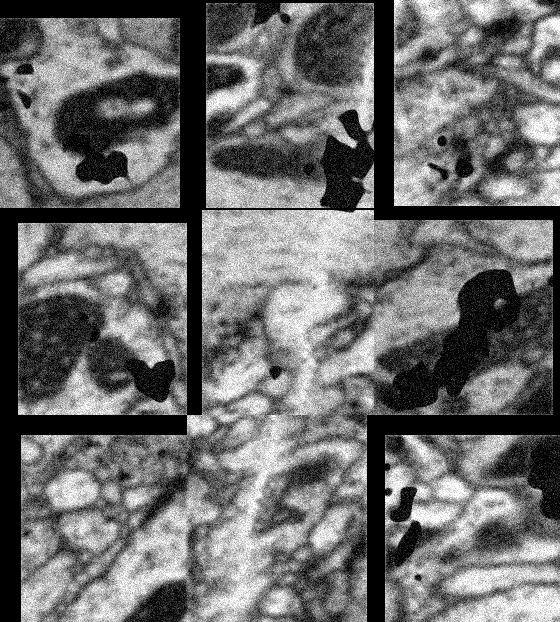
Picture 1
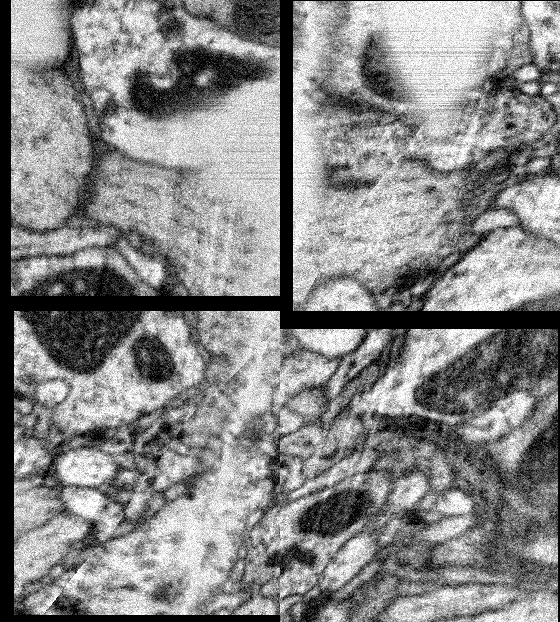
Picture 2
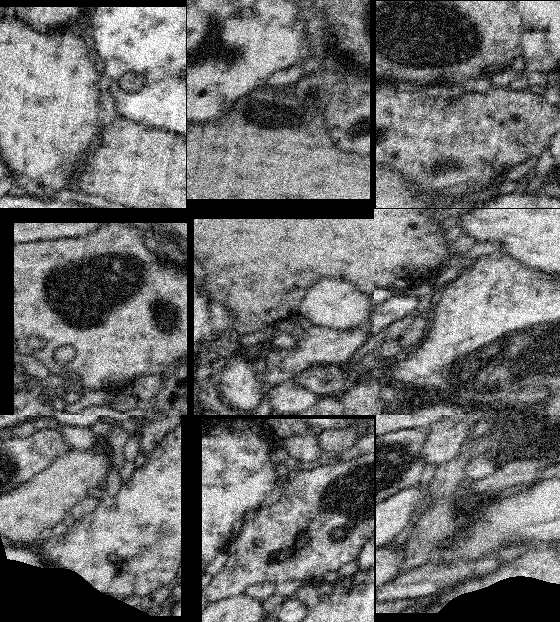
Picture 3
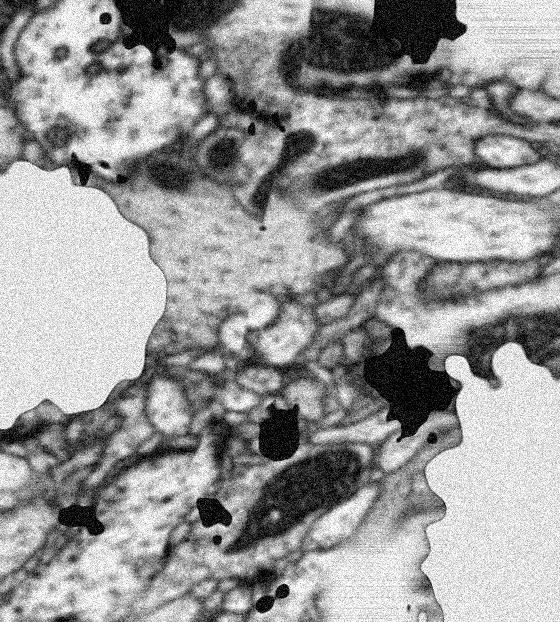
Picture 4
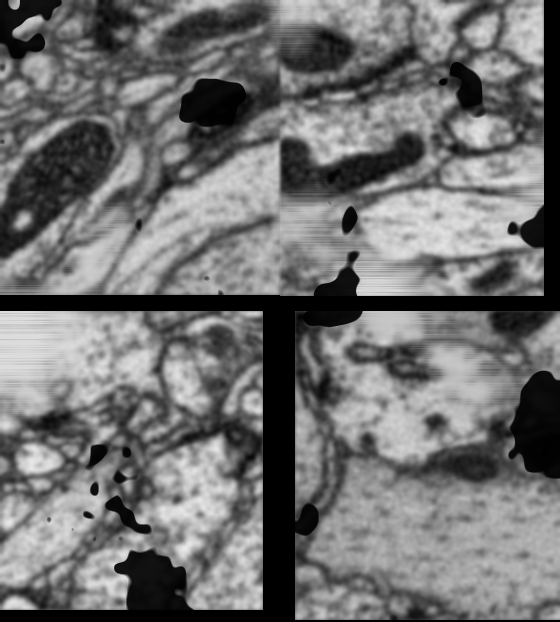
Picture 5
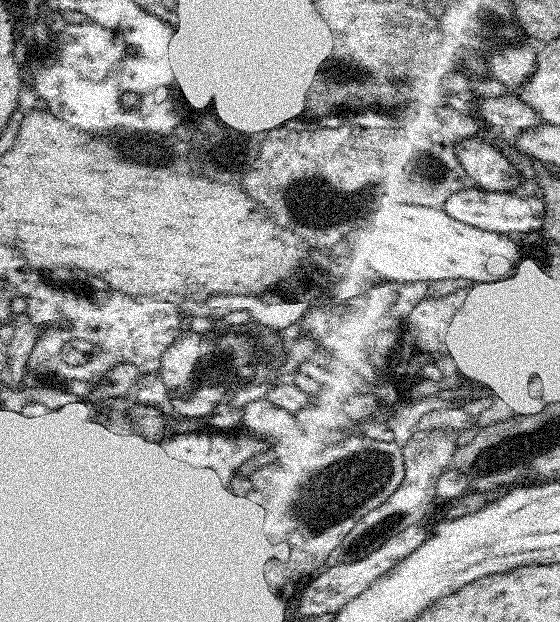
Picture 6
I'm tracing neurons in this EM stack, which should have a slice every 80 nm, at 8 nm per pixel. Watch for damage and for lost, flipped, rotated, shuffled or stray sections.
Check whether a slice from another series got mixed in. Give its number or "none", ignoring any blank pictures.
none

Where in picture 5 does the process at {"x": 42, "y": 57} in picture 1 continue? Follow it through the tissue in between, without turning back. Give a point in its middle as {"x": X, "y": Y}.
{"x": 372, "y": 411}

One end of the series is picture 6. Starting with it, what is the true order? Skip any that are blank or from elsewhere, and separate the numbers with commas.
6, 5, 4, 3, 2, 1

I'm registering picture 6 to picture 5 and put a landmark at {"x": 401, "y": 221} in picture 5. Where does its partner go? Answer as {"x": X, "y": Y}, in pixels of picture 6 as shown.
{"x": 409, "y": 238}

